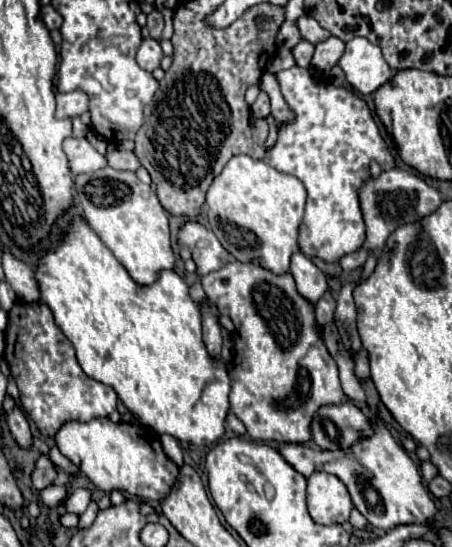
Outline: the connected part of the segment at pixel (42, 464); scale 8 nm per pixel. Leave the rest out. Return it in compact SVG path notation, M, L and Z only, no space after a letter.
M41 457L37 461L35 471L33 471L33 485L37 489L45 489L45 487L49 487L53 483L53 479L55 479L55 467L53 467L53 463L47 457Z

